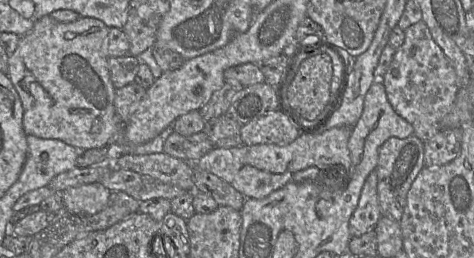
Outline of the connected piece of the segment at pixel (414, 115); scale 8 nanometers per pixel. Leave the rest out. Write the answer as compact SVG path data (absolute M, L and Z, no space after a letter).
M421 20L404 30L403 44L395 50L381 80L394 111L408 121L423 142L439 131L440 120L451 110L458 86L456 73L441 48Z

